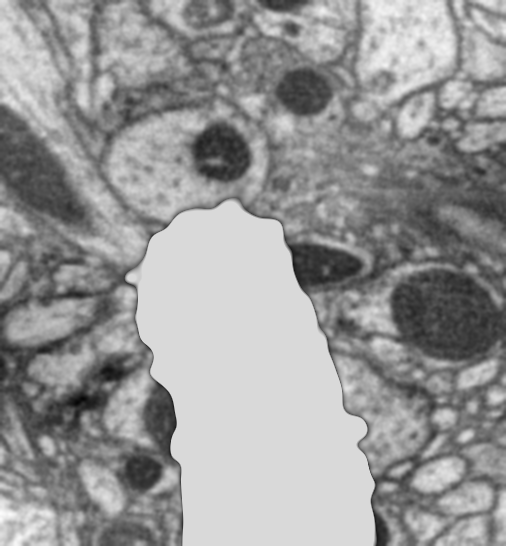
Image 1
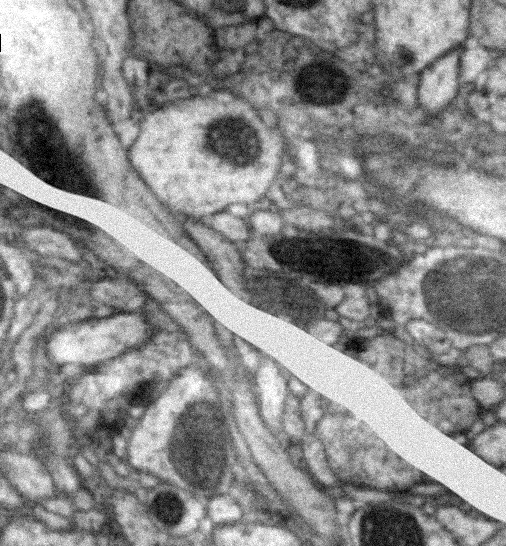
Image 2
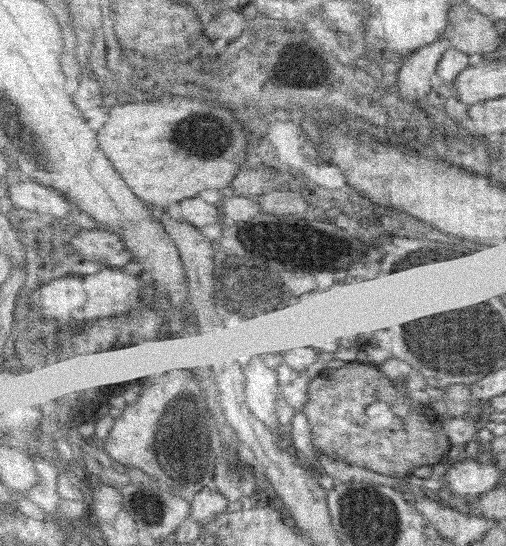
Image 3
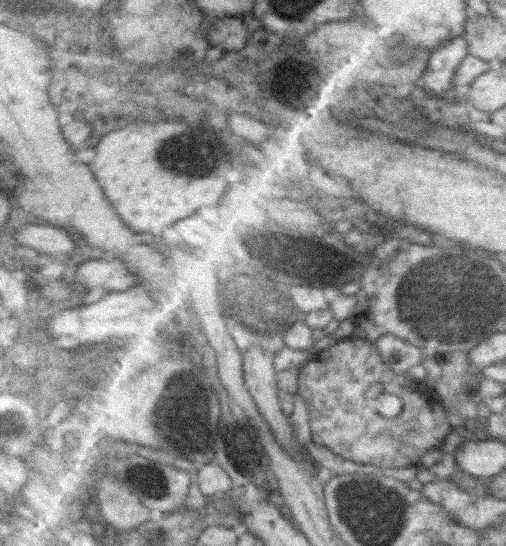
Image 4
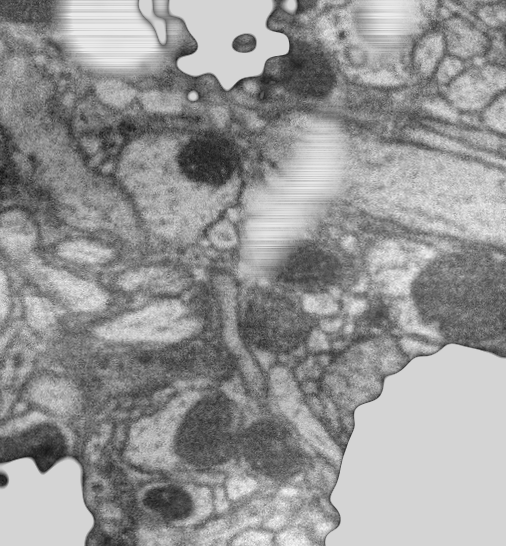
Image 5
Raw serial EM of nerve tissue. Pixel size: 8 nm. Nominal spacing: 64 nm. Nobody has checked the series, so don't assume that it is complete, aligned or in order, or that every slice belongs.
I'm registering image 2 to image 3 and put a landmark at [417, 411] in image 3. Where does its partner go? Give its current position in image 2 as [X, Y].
[448, 377]

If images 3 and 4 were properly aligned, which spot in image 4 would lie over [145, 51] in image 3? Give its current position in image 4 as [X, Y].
[139, 65]

